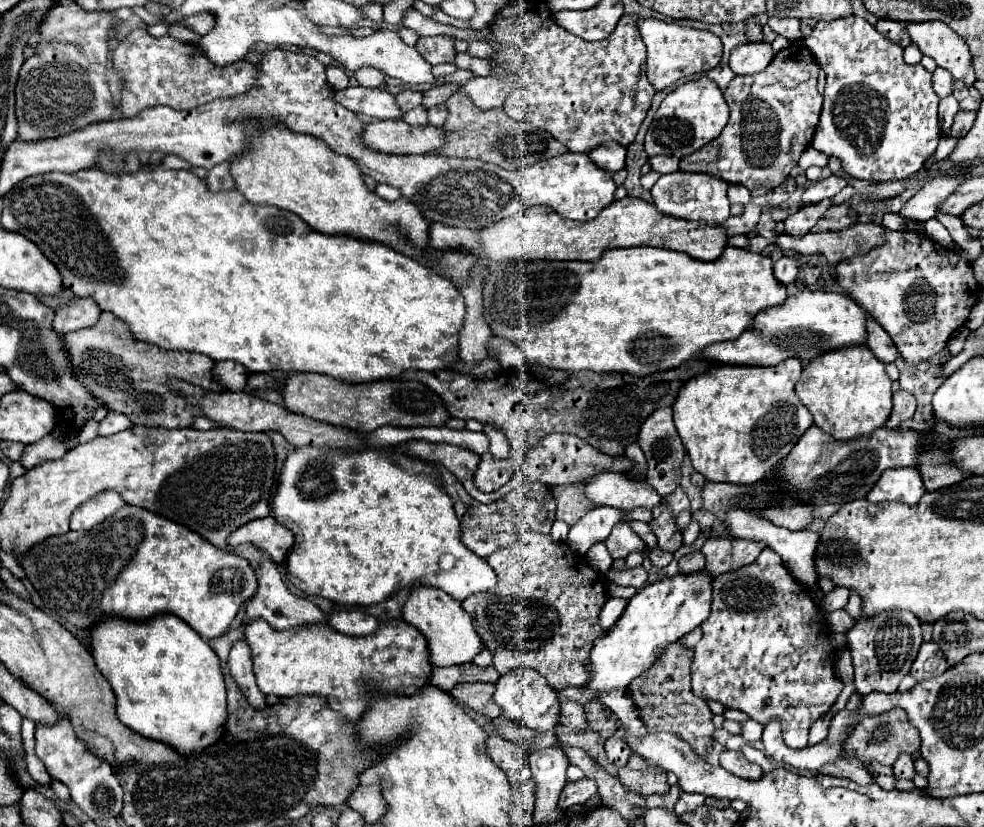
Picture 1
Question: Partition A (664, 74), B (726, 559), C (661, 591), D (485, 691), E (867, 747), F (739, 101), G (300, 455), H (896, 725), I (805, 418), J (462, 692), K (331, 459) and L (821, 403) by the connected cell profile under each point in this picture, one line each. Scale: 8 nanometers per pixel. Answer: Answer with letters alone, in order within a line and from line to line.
A
B
C
D J
E H
F
G K
I
L

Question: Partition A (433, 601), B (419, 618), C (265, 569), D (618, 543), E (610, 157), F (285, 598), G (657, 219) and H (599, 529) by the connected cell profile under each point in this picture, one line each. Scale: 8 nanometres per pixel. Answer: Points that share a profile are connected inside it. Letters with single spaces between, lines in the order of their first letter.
A B
C F
D
E
G
H

